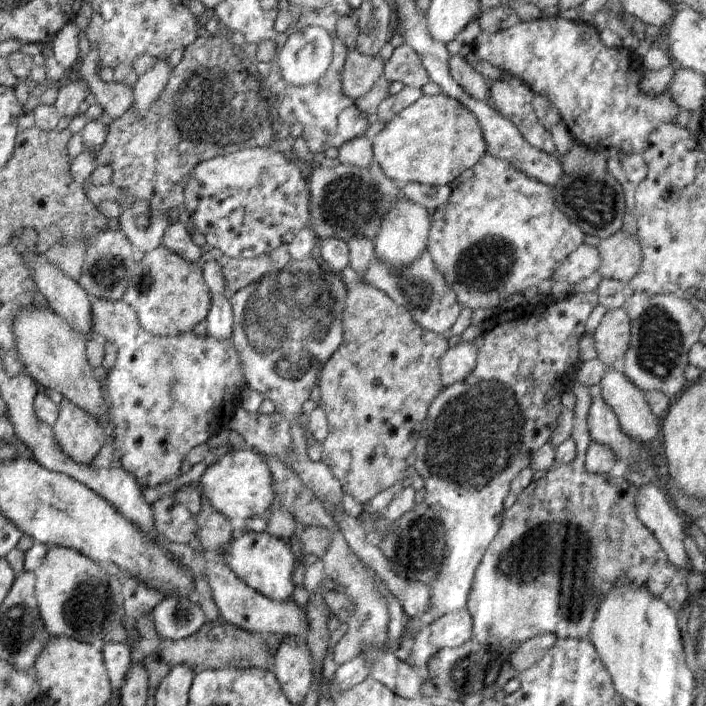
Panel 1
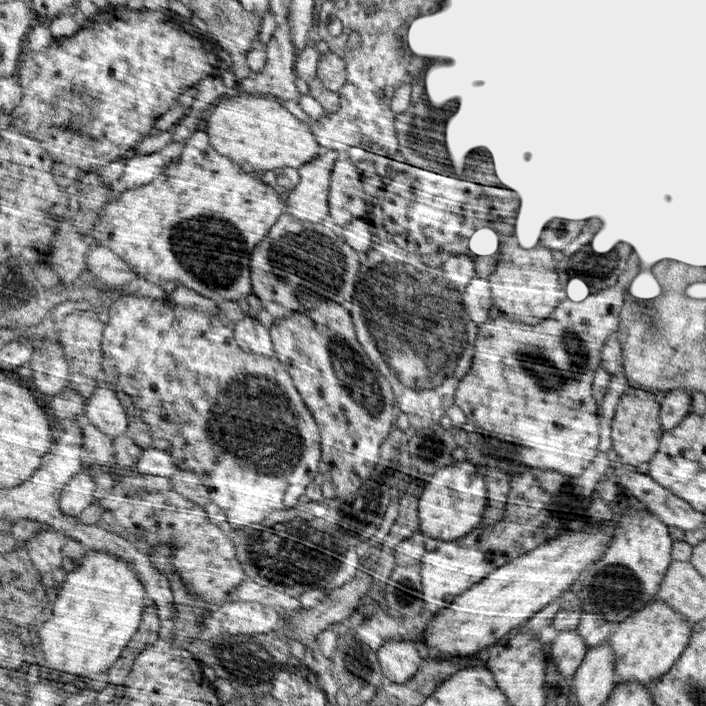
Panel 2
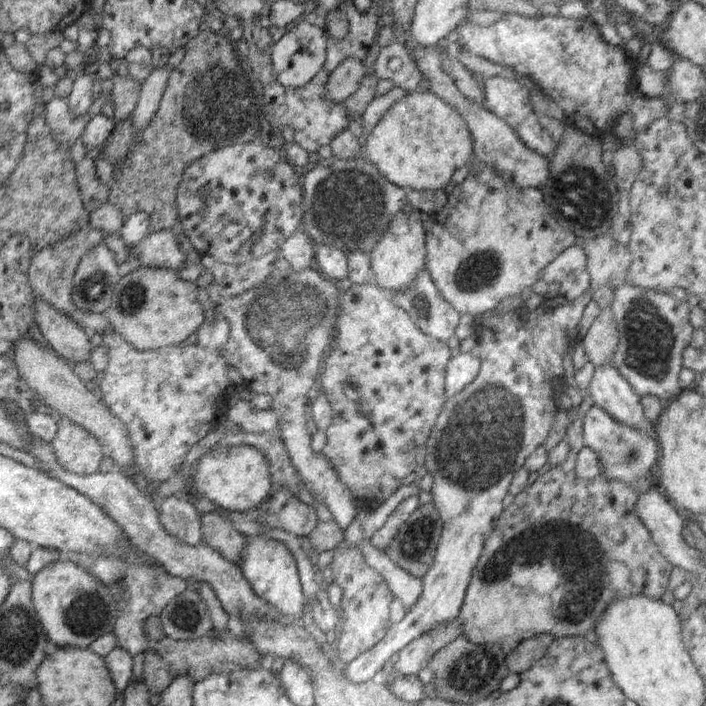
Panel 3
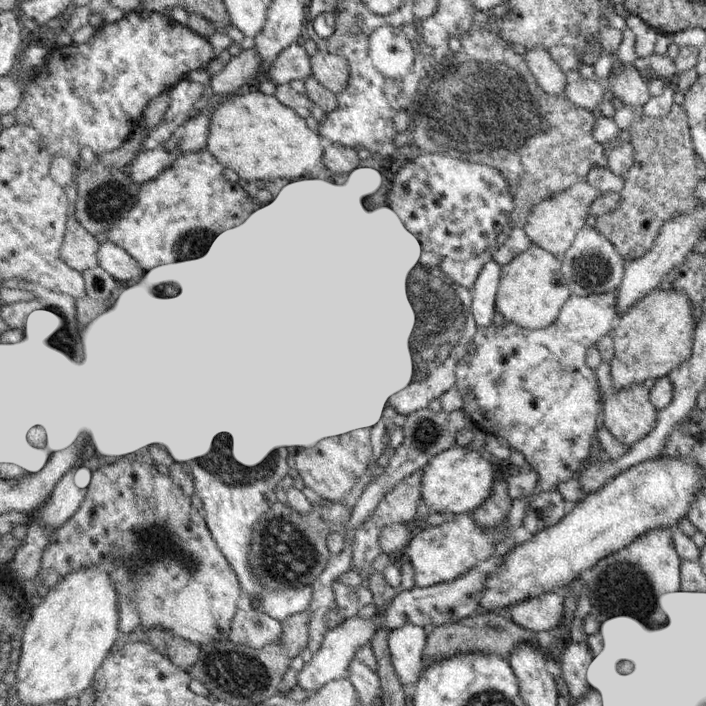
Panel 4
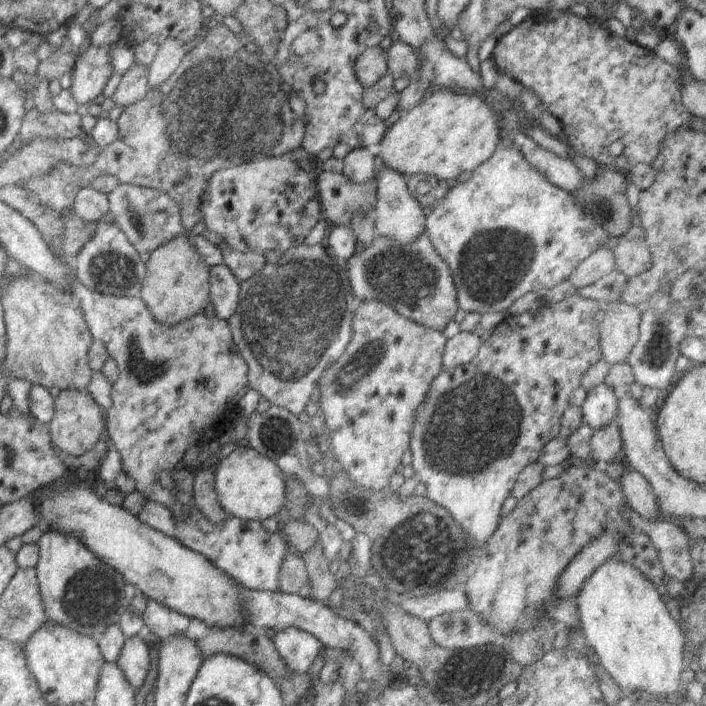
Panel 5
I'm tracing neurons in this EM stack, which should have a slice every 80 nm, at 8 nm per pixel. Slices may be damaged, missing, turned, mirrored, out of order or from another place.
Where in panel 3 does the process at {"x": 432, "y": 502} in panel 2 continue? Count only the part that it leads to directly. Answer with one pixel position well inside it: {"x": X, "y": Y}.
{"x": 238, "y": 478}

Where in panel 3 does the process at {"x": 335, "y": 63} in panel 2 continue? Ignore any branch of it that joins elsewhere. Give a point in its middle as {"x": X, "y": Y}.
{"x": 347, "y": 78}

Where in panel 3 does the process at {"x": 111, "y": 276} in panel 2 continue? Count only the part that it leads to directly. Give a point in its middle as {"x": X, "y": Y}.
{"x": 564, "y": 269}

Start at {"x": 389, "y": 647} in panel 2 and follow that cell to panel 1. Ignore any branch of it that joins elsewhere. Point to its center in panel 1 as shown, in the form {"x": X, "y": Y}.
{"x": 293, "y": 667}

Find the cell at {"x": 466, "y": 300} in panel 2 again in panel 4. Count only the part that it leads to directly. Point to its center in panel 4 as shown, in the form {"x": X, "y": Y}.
{"x": 483, "y": 293}

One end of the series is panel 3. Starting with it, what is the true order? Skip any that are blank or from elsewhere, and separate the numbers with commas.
3, 1, 4, 5, 2

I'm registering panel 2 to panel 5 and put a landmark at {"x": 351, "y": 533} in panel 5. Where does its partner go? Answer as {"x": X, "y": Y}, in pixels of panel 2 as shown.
{"x": 357, "y": 544}

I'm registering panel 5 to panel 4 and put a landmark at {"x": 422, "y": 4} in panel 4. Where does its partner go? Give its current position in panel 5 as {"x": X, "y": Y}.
{"x": 276, "y": 3}

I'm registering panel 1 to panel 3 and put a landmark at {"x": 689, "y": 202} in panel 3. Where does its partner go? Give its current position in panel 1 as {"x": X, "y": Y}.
{"x": 694, "y": 202}

